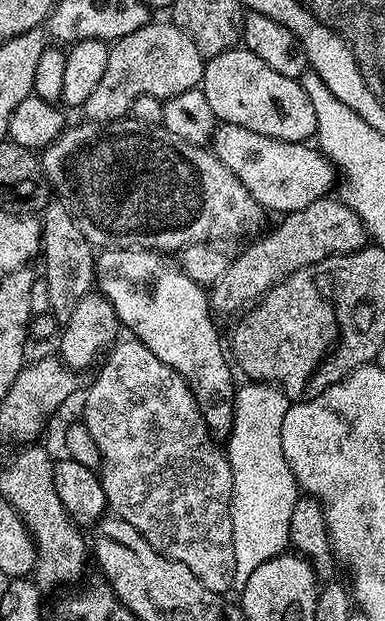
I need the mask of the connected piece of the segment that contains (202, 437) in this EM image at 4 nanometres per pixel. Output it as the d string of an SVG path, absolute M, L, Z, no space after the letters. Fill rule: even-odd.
M128 337L125 343L123 341L117 342L107 352L103 363L104 368L97 373L96 380L93 381L92 388L89 389L88 396L84 399L82 422L86 425L86 429L90 429L90 437L94 437L94 445L98 445L100 467L102 468L99 477L101 485L104 486L104 495L108 499L108 507L111 510L116 510L113 512L119 518L124 519L130 525L134 525L134 529L138 529L138 533L142 533L142 537L146 537L146 541L150 541L152 548L162 552L167 559L173 559L182 565L186 565L186 569L190 569L190 573L194 573L194 577L198 577L203 583L216 588L217 591L221 593L231 592L234 573L236 572L234 537L232 536L232 470L227 454L222 450L221 444L219 447L215 443L217 440L214 438L213 432L209 431L206 421L198 409L194 393L177 371L170 369L170 365L158 361L158 357L154 357L154 353L150 353L150 349L146 349L146 345L142 345L140 340L135 337Z

